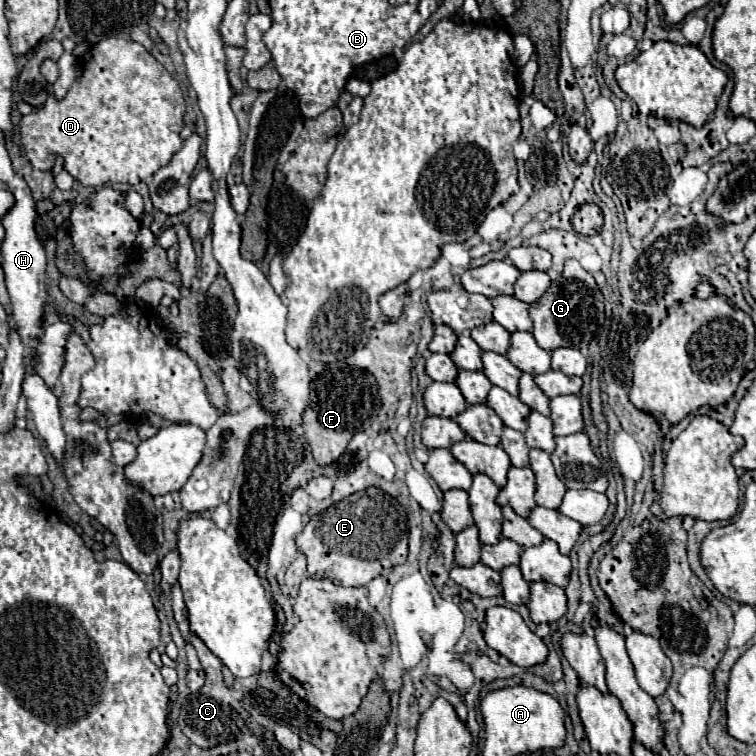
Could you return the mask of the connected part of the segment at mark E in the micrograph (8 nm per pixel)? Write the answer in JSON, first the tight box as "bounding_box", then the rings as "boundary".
{"bounding_box":[297,486,409,586],"boundary":[[[371,486],[311,518],[305,530],[297,536],[297,548],[305,552],[307,572],[311,576],[329,576],[341,586],[367,586],[375,576],[383,574],[383,568],[391,568],[407,560],[409,528],[391,528],[407,528],[407,512],[393,496]]]}

